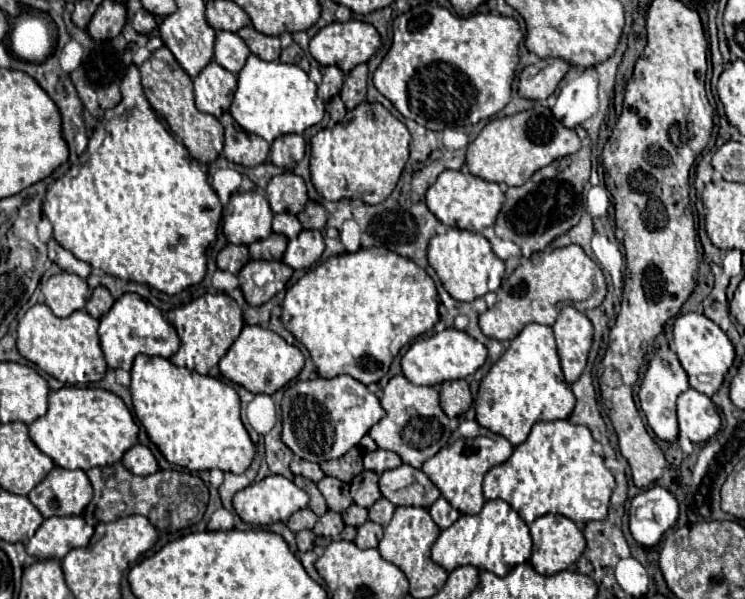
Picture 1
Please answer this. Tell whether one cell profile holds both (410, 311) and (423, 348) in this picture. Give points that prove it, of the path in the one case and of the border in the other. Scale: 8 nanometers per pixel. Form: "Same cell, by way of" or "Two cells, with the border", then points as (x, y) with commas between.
Two cells, with the border (411, 344), (411, 342), (417, 340), (417, 338), (425, 337), (426, 335), (430, 335), (430, 333), (432, 332)

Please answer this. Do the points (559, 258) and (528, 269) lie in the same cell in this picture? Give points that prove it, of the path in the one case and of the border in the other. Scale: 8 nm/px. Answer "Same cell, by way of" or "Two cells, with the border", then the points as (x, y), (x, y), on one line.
Same cell, by way of (543, 268)

